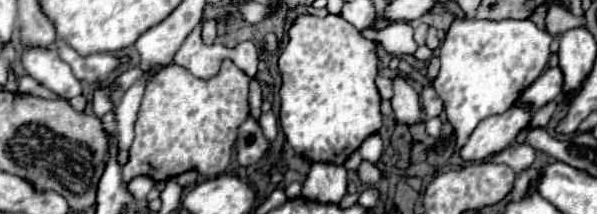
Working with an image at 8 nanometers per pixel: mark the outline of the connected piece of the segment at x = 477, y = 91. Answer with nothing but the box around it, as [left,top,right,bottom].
[433,18,553,148]

